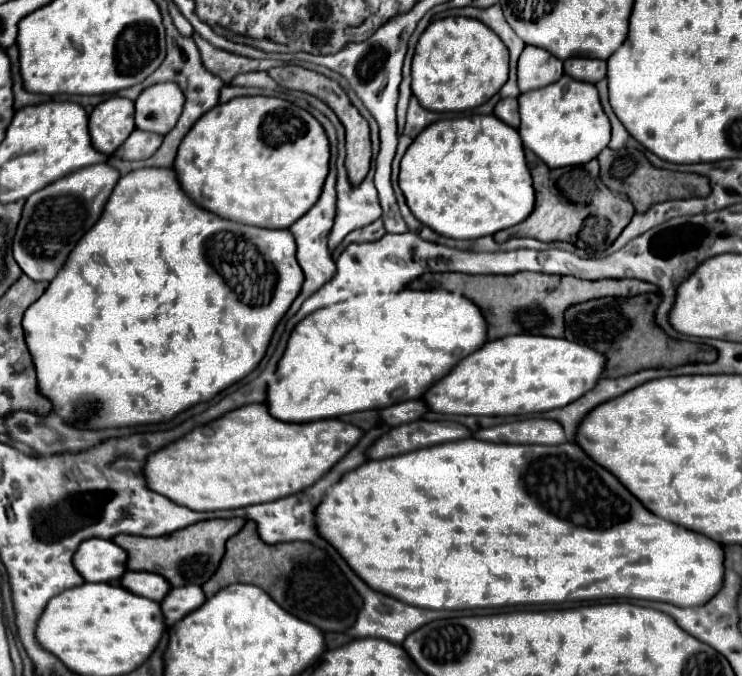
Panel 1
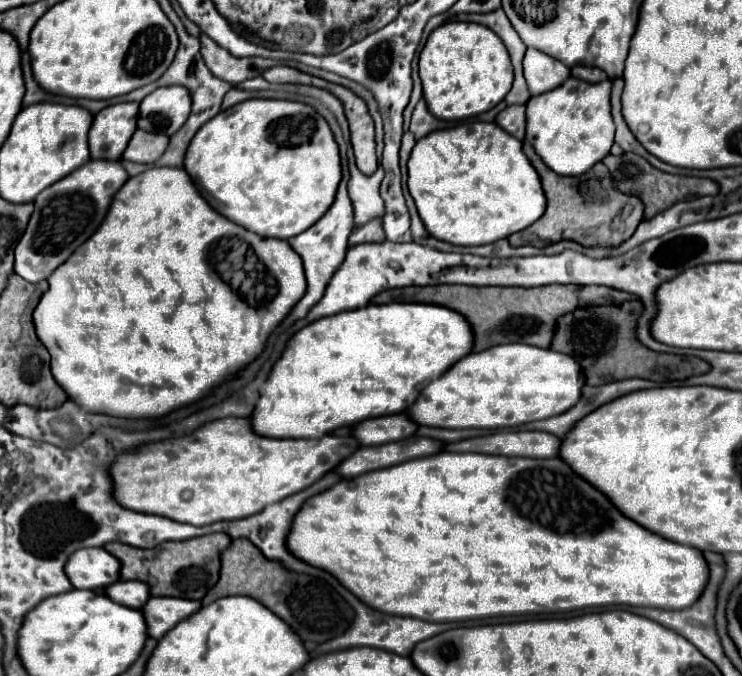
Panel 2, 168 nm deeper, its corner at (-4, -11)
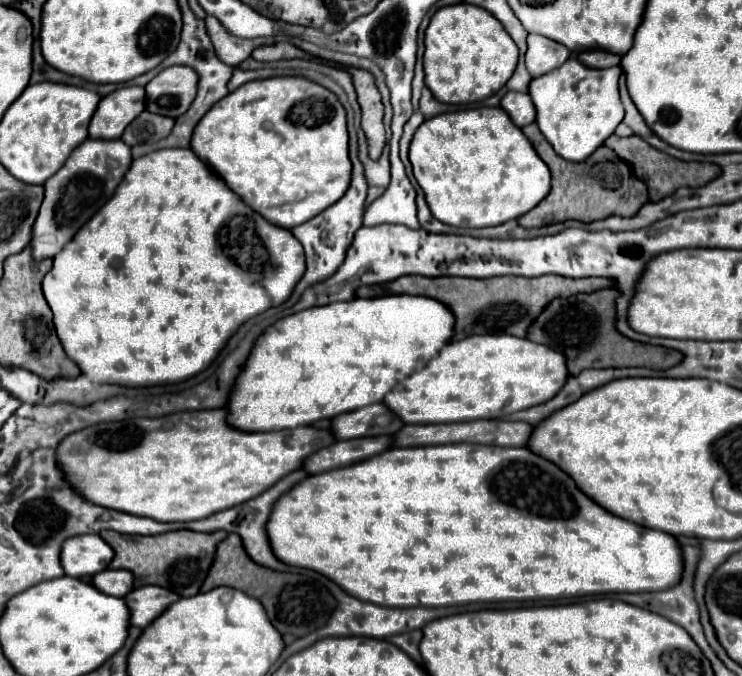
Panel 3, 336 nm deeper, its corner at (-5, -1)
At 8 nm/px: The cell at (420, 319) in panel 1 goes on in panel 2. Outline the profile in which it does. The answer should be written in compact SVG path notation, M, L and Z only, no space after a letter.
M383 304L325 316L295 332L267 380L259 386L259 400L251 414L255 434L267 438L319 438L335 428L355 422L405 412L419 392L451 364L471 352L473 336L467 320L433 304Z

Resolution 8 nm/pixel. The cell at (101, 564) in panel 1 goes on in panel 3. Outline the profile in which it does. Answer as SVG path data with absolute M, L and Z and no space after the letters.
M98 534L72 536L62 546L62 568L72 578L90 578L108 568L114 550Z

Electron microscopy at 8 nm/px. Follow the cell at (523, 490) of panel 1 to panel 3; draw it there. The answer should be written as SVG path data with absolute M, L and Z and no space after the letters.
M444 444L444 446L416 446L416 448L392 448L386 450L384 454L378 454L376 458L368 458L364 462L356 462L352 466L340 468L340 470L332 470L332 472L324 472L324 474L314 474L308 476L306 480L302 480L298 486L294 486L290 492L284 494L284 498L280 498L280 502L276 502L276 510L272 510L272 522L268 522L268 532L272 534L272 546L276 546L276 554L280 554L280 560L290 564L290 566L300 566L300 568L310 568L316 570L324 576L328 576L330 580L334 580L340 588L348 590L348 594L360 598L360 600L368 600L368 602L376 602L378 606L458 606L458 604L472 604L472 602L500 602L500 600L540 600L540 598L568 598L568 596L586 596L586 594L607 594L617 592L656 592L656 590L668 590L672 586L676 586L682 578L682 570L684 570L684 556L682 556L682 546L676 542L676 538L672 534L664 534L660 530L652 530L640 524L634 524L630 520L624 520L612 512L608 512L606 508L602 508L600 504L596 504L592 498L588 498L578 486L576 482L564 472L560 470L554 462L534 454L530 448L500 448L500 446L480 446L480 444Z

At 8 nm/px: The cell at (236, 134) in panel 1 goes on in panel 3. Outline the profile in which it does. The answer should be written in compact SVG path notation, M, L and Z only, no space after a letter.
M278 76L256 80L230 92L208 110L192 134L190 148L254 212L276 226L294 228L332 206L344 196L350 184L352 162L348 158L348 130L344 128L344 116L346 112L338 98L324 86L306 78Z

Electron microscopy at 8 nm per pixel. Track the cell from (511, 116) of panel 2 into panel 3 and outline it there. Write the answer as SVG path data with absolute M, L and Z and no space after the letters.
M508 92L500 106L504 108L504 112L512 118L512 122L518 126L518 128L524 128L528 124L534 122L536 118L536 112L534 112L534 104L532 104L532 98L530 94L522 94L522 92Z

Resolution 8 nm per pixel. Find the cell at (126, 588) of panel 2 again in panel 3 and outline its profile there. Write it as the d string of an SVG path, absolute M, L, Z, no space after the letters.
M104 570L100 574L94 574L92 584L104 594L124 598L134 590L134 576L128 570Z

